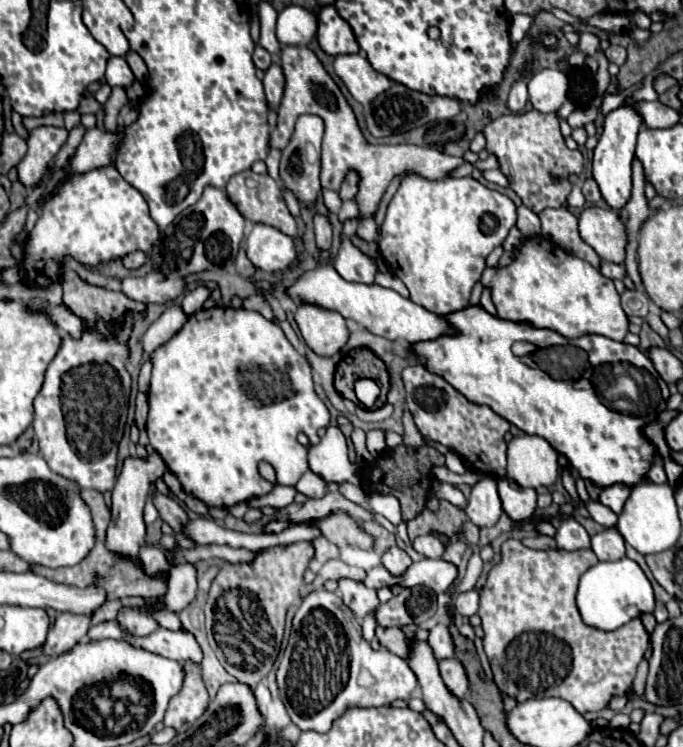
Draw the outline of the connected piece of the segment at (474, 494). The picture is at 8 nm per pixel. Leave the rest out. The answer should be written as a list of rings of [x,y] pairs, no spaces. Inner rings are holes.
[[[490,476],[480,478],[468,496],[466,516],[478,526],[494,526],[502,514],[502,502],[496,490],[496,480]]]

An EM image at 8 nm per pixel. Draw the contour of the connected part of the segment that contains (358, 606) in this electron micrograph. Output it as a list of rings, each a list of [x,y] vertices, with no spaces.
[[[340,578],[338,580],[338,590],[342,594],[342,602],[356,614],[358,620],[362,620],[368,612],[376,610],[380,600],[376,596],[376,590],[366,588],[362,582],[358,580],[350,580],[350,578]]]

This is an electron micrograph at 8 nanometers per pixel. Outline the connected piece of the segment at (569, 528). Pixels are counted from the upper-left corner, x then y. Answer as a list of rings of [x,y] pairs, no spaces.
[[[566,520],[558,532],[556,532],[556,542],[558,542],[558,548],[562,550],[586,550],[591,547],[591,538],[588,536],[588,532],[576,522],[576,520]]]

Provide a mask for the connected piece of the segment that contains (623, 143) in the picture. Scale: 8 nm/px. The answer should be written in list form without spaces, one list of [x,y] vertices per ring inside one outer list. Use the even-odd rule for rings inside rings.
[[[632,104],[618,106],[616,110],[612,110],[604,116],[604,132],[598,138],[598,146],[594,148],[594,170],[592,170],[592,174],[600,186],[604,200],[614,210],[620,210],[630,198],[630,190],[632,190],[630,166],[632,166],[632,158],[634,158],[634,146],[636,146],[636,136],[638,136],[640,124],[642,124],[642,116],[638,114],[638,110]]]

